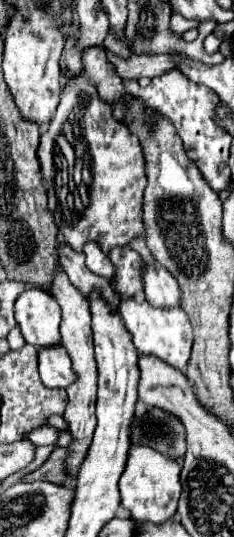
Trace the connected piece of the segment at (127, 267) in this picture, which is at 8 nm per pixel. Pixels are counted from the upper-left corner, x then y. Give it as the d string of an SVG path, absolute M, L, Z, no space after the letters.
M129 246L113 248L109 252L109 260L117 266L117 280L111 284L115 286L115 290L119 294L135 296L137 292L143 290L145 262L135 250L131 250Z

